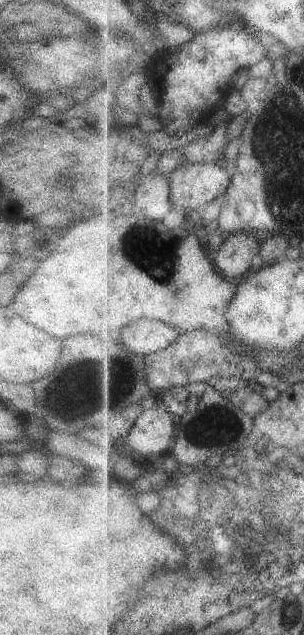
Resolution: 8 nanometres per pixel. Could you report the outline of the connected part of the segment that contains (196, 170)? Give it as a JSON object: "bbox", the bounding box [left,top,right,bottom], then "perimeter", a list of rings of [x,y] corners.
{"bbox":[169,161,233,214],"perimeter":[[[186,161],[169,175],[174,206],[186,207],[199,214],[221,194],[226,194],[233,181],[233,170],[217,163]]]}

